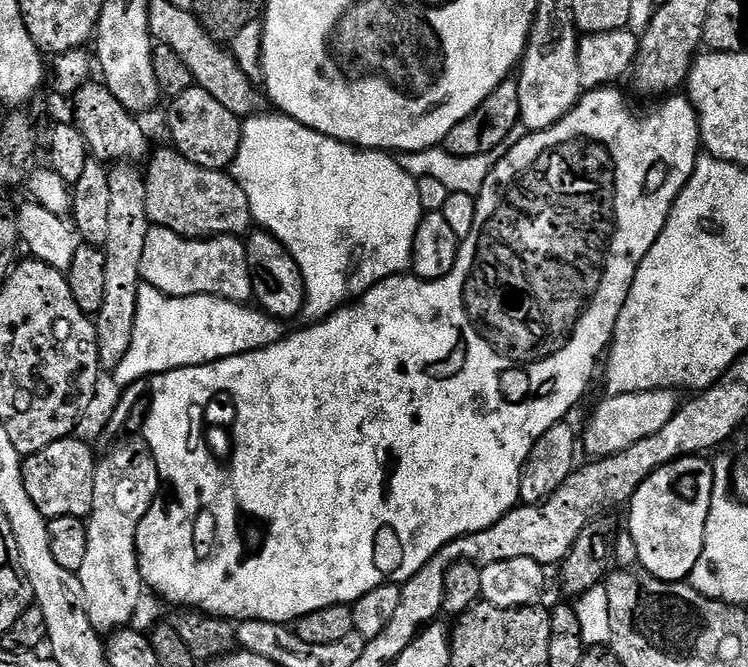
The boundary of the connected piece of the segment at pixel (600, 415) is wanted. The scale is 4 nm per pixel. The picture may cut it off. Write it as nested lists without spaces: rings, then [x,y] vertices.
[[[655,388],[649,392],[634,394],[618,394],[608,396],[592,412],[584,432],[582,428],[582,448],[589,452],[589,457],[603,458],[624,452],[634,442],[642,442],[642,438],[650,438],[650,434],[658,434],[670,418],[674,418],[678,407],[677,393],[671,388]]]

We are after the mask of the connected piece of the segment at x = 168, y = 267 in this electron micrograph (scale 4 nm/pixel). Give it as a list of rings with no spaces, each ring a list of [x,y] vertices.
[[[149,227],[146,244],[142,246],[140,278],[164,296],[207,296],[219,293],[224,284],[224,299],[242,305],[253,299],[252,275],[248,269],[244,240],[235,236],[187,240],[185,236],[174,234],[174,230]]]

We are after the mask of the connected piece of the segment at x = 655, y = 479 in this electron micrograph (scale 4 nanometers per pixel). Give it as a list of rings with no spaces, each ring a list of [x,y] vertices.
[[[703,455],[683,456],[662,466],[642,482],[631,498],[626,530],[634,538],[639,567],[656,580],[687,581],[698,566],[698,558],[702,558],[714,483],[713,465],[704,460]]]

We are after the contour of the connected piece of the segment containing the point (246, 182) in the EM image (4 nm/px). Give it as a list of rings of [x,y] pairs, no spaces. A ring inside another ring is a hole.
[[[253,114],[243,121],[242,138],[230,174],[246,190],[252,219],[277,236],[298,262],[304,279],[303,315],[312,322],[343,308],[378,282],[407,273],[412,267],[414,238],[425,210],[418,202],[416,177],[402,170],[395,155],[357,148],[318,134],[283,114]]]

